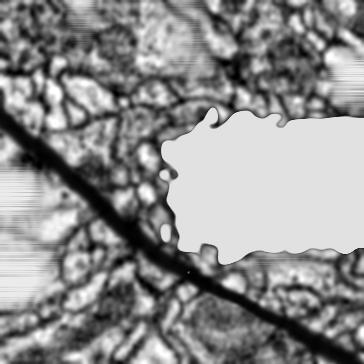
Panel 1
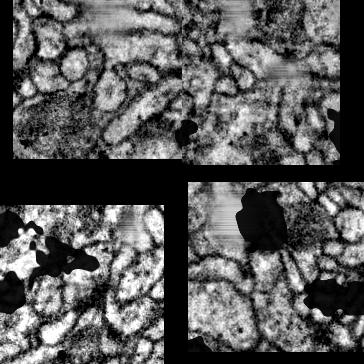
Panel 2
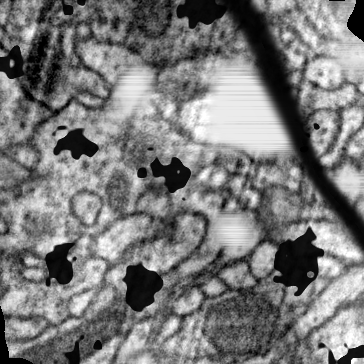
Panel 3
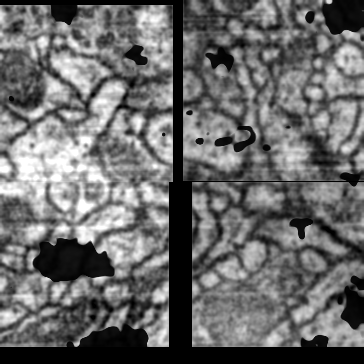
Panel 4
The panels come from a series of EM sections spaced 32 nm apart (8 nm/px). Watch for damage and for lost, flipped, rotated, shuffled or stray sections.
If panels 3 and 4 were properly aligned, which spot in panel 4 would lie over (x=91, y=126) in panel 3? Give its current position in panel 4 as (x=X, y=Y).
(x=69, y=138)

